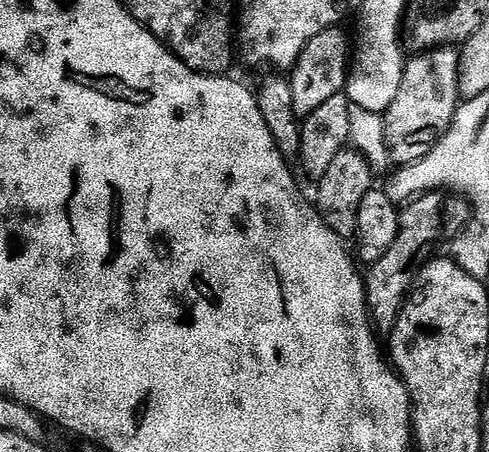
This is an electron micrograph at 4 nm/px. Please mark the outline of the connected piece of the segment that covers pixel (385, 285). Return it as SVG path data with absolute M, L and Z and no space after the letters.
M431 189L405 202L400 213L400 228L398 235L394 237L394 245L390 245L390 249L386 249L386 253L367 268L364 275L364 292L368 313L372 316L377 332L391 332L404 307L404 300L408 298L409 291L416 283L417 273L433 258L435 251L432 250L435 249L440 235L442 236L445 206L445 196Z

